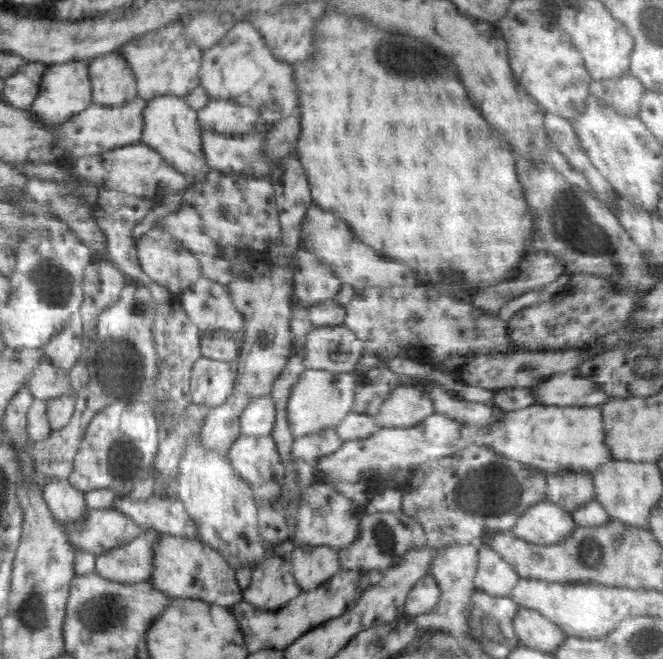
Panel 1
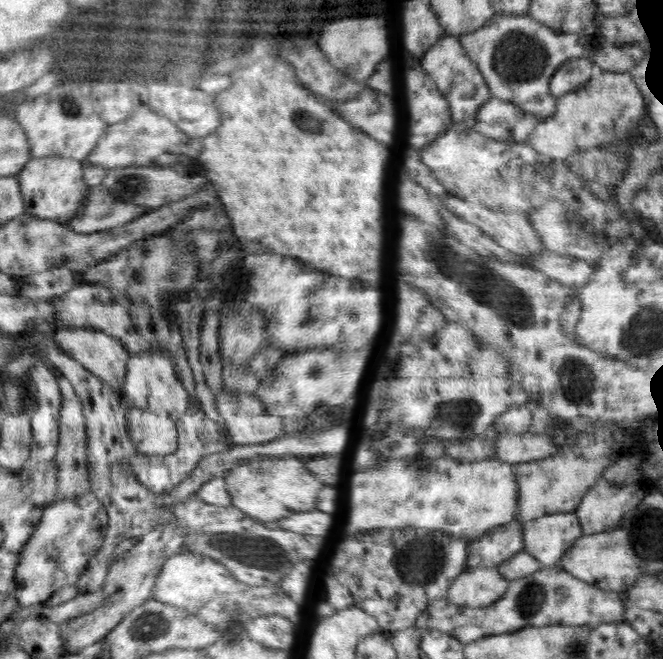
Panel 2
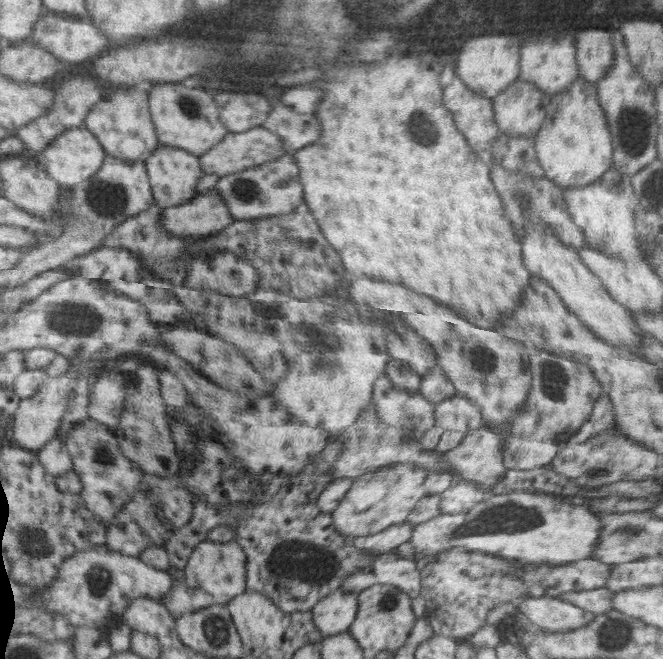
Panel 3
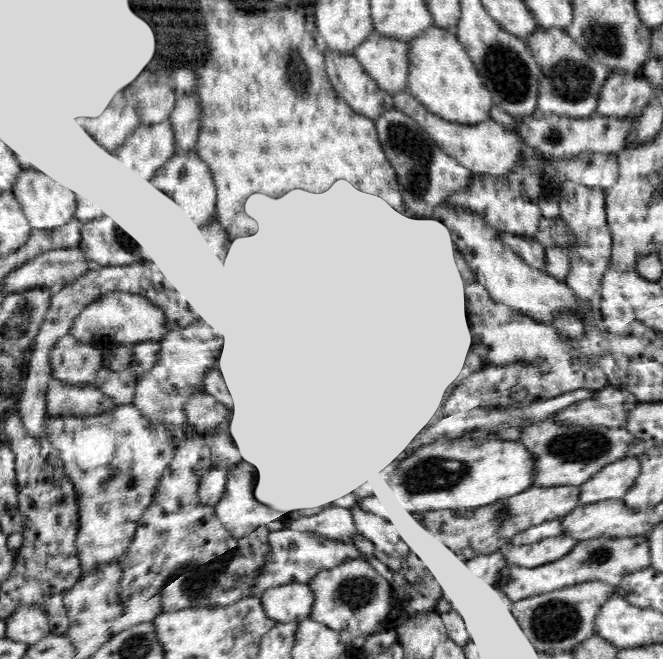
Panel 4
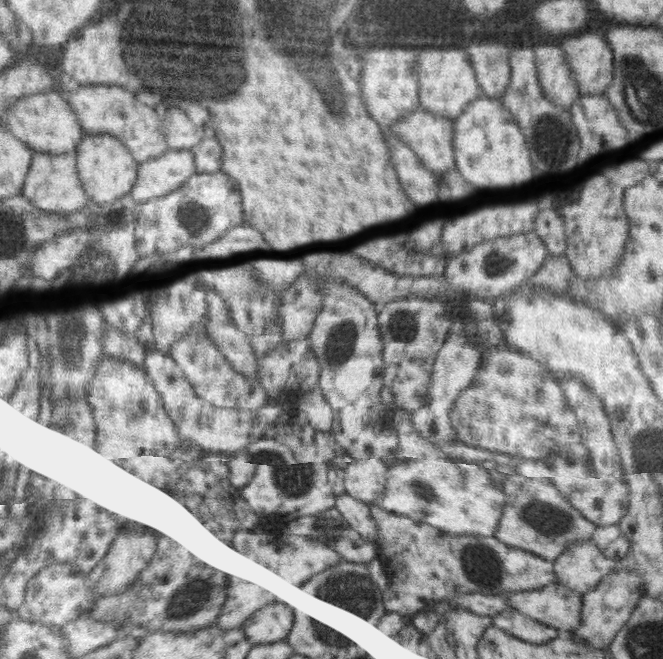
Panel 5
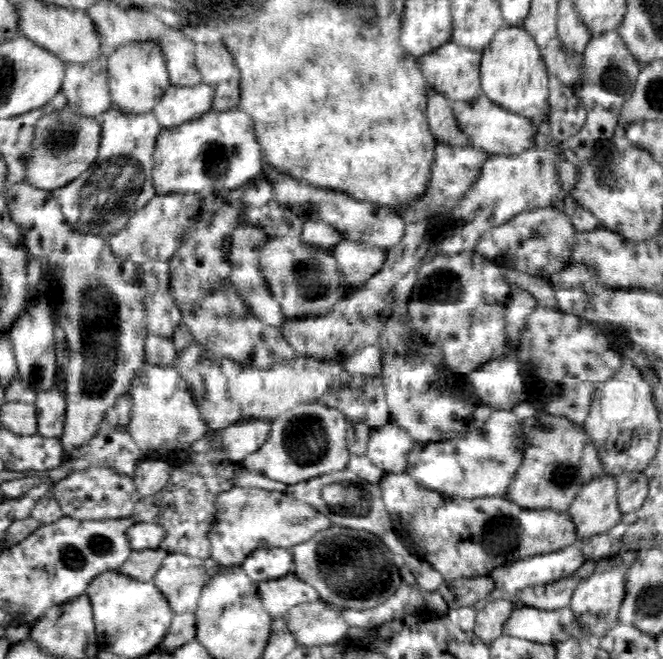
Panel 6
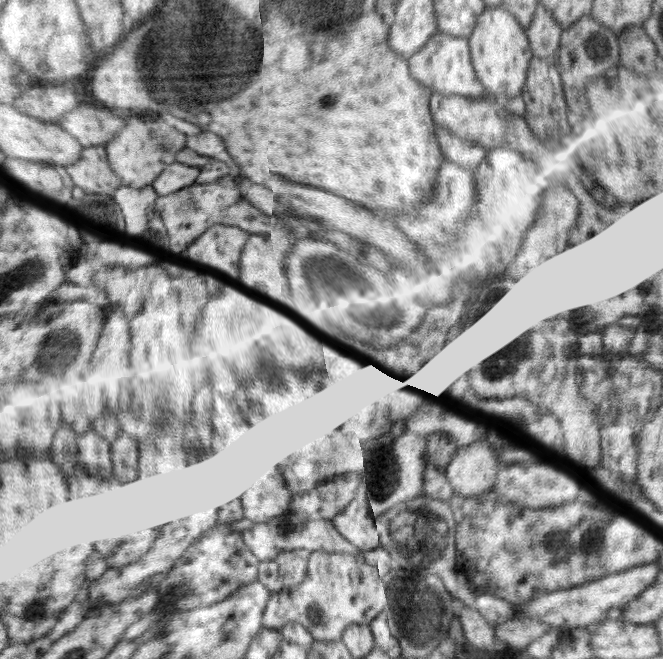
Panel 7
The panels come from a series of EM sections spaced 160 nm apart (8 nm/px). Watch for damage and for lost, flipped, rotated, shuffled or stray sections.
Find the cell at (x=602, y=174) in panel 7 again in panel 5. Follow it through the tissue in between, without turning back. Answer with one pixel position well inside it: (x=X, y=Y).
(x=596, y=231)

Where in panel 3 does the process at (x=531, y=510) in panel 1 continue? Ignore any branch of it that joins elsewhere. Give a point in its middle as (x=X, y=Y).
(x=553, y=614)

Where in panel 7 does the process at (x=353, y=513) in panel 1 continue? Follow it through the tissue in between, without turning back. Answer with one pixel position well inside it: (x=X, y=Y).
(x=358, y=640)

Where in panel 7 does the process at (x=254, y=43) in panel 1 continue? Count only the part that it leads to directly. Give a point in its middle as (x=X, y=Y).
(x=177, y=177)

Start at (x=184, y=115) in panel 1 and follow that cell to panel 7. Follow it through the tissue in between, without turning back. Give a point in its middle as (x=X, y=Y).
(x=144, y=148)

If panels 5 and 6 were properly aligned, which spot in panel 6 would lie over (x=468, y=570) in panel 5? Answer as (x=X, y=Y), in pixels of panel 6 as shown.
(x=490, y=539)

